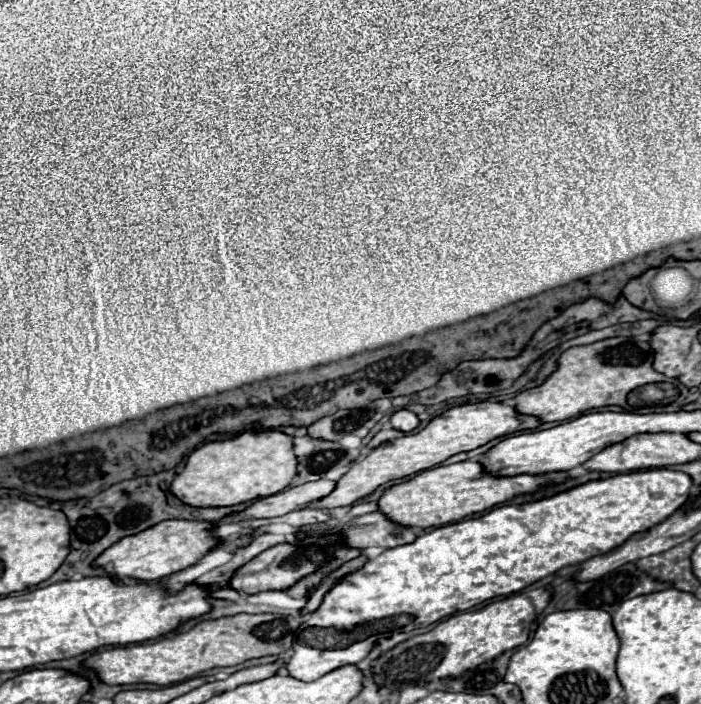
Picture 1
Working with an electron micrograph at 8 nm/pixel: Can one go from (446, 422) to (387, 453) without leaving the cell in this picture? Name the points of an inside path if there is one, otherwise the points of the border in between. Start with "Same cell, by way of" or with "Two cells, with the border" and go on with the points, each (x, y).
Same cell, by way of (438, 429), (428, 447), (412, 451)

